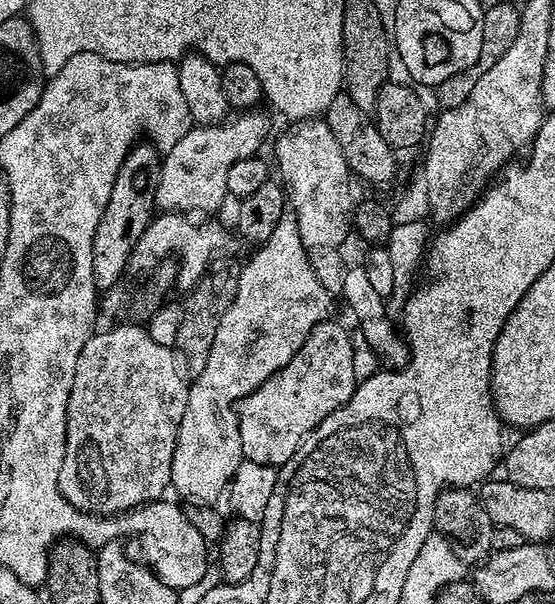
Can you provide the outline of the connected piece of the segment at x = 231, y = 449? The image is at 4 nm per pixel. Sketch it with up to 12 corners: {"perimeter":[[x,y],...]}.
{"perimeter":[[294,217],[243,263],[190,380],[171,487],[195,505],[245,456],[237,404],[328,318]]}

